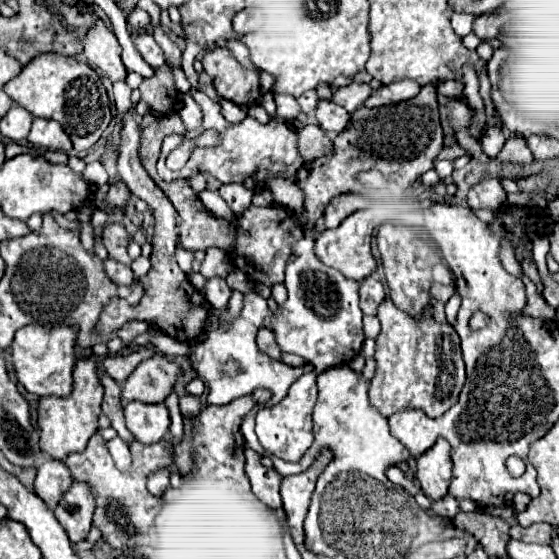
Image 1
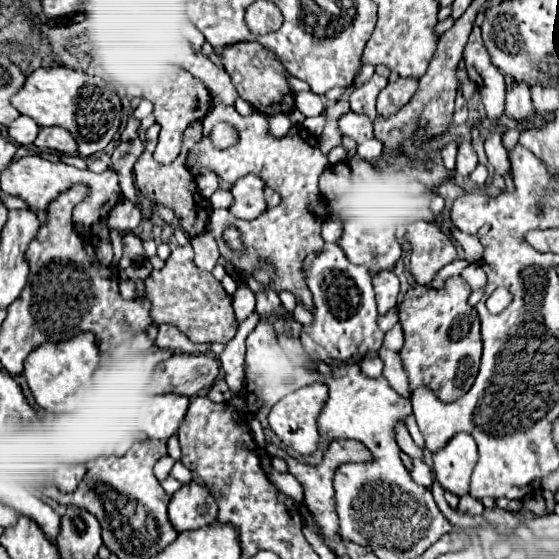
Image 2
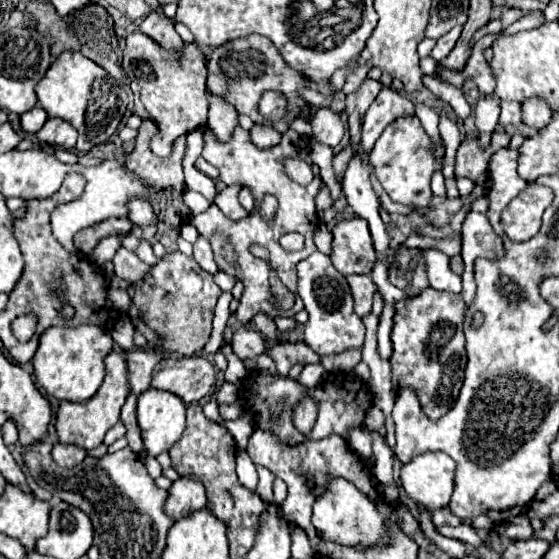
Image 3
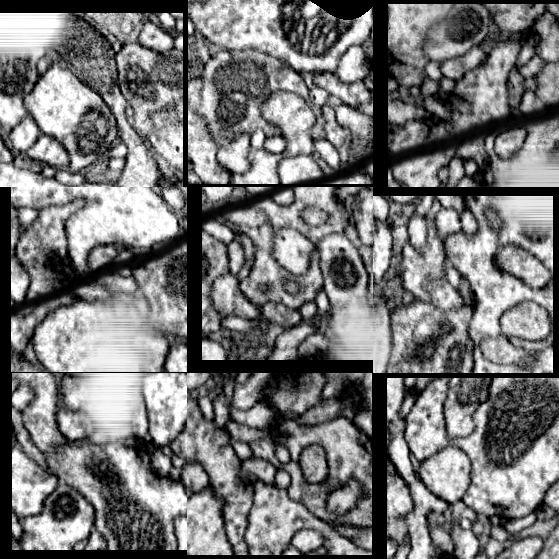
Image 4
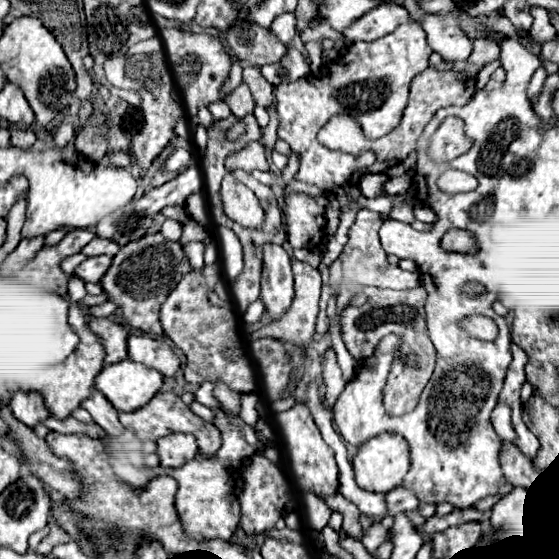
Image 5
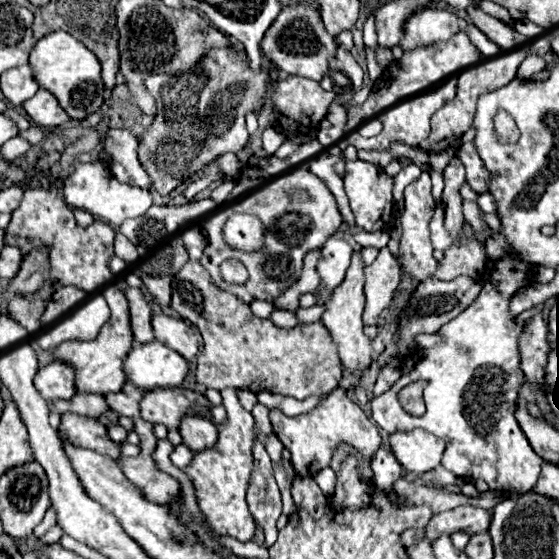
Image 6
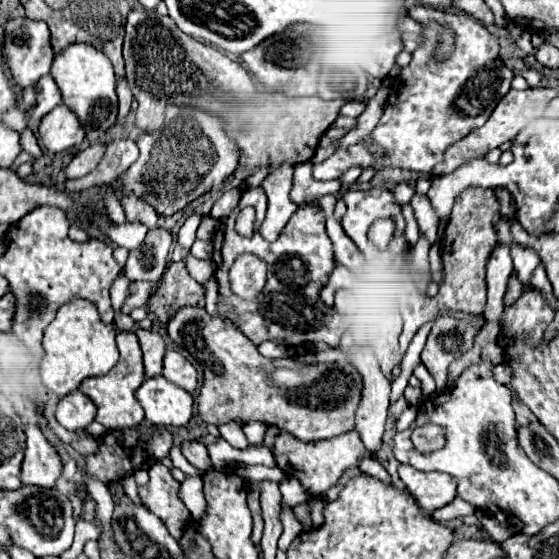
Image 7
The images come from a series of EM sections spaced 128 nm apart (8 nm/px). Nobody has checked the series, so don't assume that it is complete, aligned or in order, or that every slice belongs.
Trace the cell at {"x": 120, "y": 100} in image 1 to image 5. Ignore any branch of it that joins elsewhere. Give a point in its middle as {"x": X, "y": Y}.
{"x": 130, "y": 223}

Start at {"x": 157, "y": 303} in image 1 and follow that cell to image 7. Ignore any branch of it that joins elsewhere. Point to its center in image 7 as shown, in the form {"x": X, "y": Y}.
{"x": 177, "y": 289}

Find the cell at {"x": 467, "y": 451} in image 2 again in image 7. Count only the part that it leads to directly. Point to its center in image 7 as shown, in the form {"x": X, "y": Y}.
{"x": 433, "y": 491}

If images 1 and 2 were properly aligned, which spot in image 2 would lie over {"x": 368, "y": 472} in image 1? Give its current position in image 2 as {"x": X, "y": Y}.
{"x": 391, "y": 468}

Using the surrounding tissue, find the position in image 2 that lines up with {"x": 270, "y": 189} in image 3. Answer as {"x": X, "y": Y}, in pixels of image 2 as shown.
{"x": 283, "y": 186}

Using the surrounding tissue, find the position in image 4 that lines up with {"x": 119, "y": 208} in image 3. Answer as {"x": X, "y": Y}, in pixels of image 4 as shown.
{"x": 131, "y": 221}

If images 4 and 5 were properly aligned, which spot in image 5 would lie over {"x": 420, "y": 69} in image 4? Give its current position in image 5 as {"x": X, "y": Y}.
{"x": 332, "y": 29}

